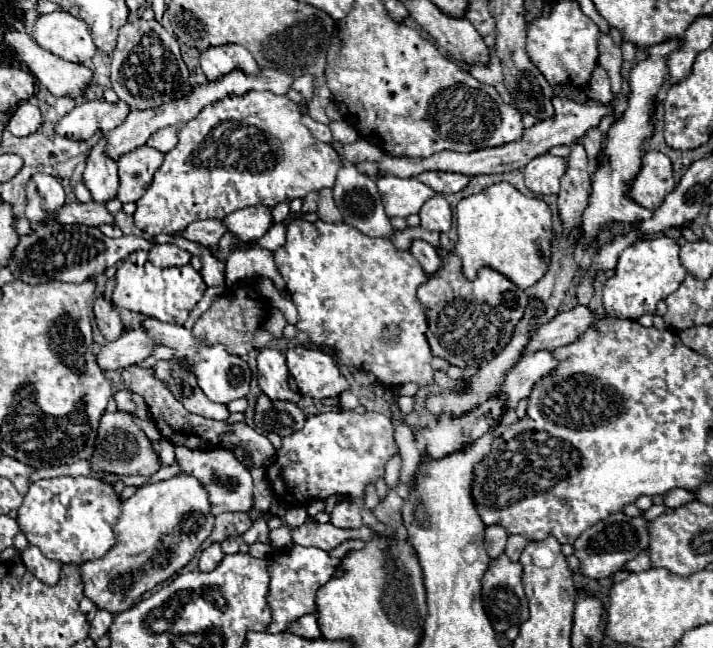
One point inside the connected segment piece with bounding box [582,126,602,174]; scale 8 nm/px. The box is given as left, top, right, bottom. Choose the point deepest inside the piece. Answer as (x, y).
(592, 141)

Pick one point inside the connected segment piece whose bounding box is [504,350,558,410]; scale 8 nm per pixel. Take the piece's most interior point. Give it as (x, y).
(521, 379)

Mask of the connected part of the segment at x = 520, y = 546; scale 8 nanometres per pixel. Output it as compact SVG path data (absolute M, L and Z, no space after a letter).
M508 536L508 542L506 542L506 556L512 560L512 562L518 562L518 558L520 558L520 554L522 554L522 550L524 550L524 546L528 544L528 540L526 538L522 538L522 536Z

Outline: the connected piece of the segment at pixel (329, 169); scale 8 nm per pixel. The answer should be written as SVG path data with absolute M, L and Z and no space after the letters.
M248 92L244 96L226 96L222 102L214 104L214 106L208 106L204 108L196 118L192 118L178 134L178 144L164 156L164 162L162 166L156 170L154 174L154 180L150 184L150 188L146 190L146 194L136 202L136 212L134 212L134 224L136 228L144 230L148 236L154 236L154 234L170 234L170 236L176 236L180 234L182 230L186 230L186 226L190 222L196 222L196 220L206 220L206 218L226 218L226 214L232 214L234 210L240 210L240 208L248 208L248 206L256 206L256 204L268 204L268 206L276 206L278 202L284 202L284 200L294 200L294 198L304 198L308 192L318 192L322 188L332 188L334 186L334 180L336 180L336 174L342 166L342 160L338 158L336 150L330 146L330 144L324 144L320 140L316 140L308 128L302 124L302 114L298 110L298 106L288 98L288 96L276 96L272 92Z

